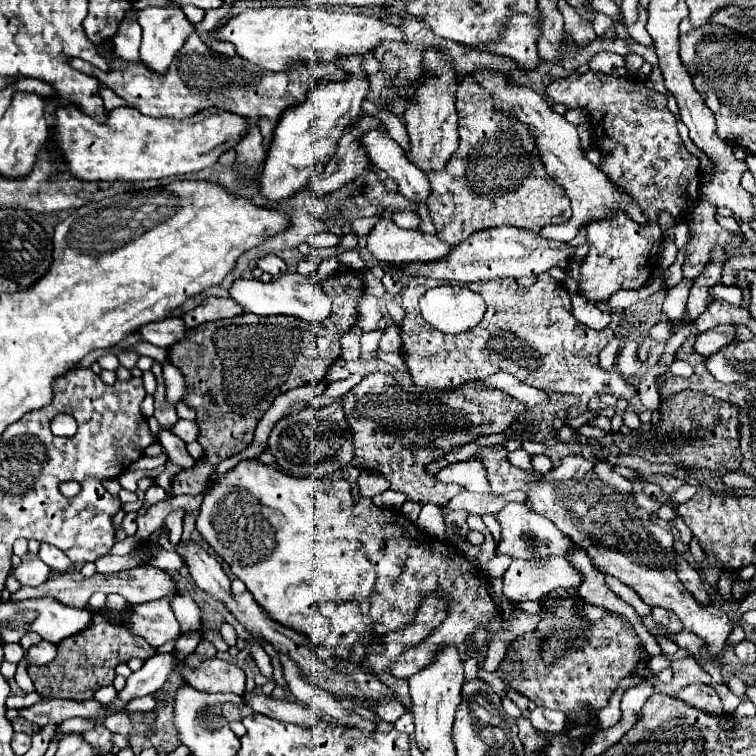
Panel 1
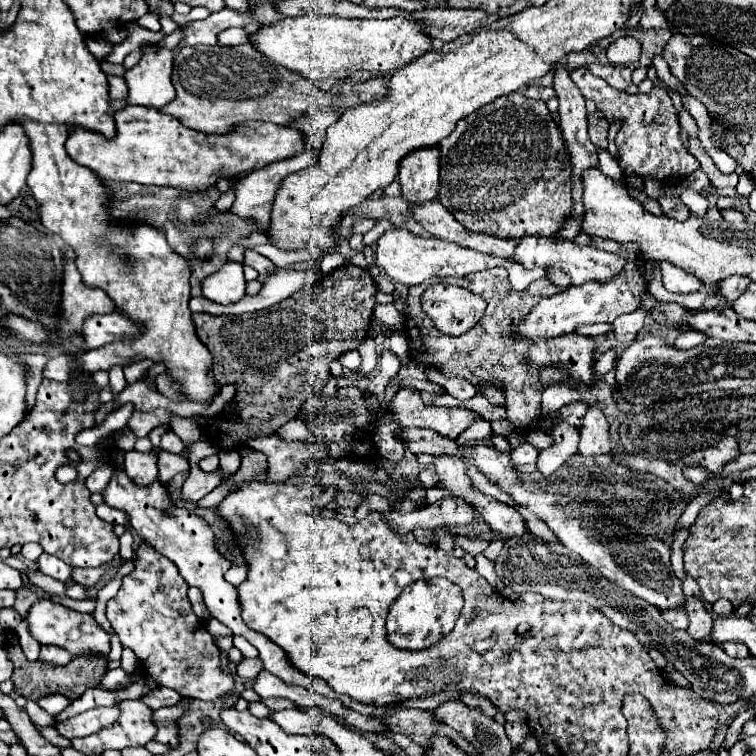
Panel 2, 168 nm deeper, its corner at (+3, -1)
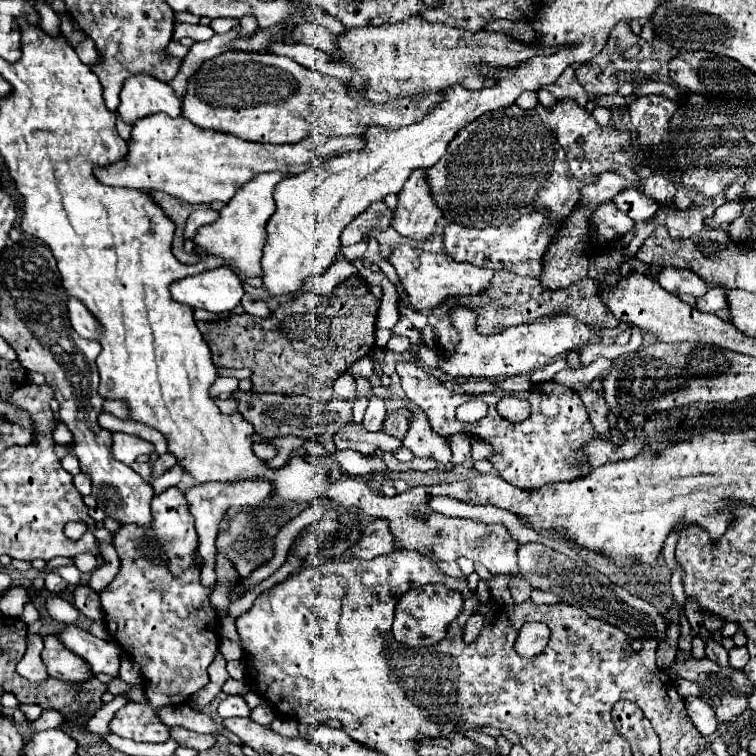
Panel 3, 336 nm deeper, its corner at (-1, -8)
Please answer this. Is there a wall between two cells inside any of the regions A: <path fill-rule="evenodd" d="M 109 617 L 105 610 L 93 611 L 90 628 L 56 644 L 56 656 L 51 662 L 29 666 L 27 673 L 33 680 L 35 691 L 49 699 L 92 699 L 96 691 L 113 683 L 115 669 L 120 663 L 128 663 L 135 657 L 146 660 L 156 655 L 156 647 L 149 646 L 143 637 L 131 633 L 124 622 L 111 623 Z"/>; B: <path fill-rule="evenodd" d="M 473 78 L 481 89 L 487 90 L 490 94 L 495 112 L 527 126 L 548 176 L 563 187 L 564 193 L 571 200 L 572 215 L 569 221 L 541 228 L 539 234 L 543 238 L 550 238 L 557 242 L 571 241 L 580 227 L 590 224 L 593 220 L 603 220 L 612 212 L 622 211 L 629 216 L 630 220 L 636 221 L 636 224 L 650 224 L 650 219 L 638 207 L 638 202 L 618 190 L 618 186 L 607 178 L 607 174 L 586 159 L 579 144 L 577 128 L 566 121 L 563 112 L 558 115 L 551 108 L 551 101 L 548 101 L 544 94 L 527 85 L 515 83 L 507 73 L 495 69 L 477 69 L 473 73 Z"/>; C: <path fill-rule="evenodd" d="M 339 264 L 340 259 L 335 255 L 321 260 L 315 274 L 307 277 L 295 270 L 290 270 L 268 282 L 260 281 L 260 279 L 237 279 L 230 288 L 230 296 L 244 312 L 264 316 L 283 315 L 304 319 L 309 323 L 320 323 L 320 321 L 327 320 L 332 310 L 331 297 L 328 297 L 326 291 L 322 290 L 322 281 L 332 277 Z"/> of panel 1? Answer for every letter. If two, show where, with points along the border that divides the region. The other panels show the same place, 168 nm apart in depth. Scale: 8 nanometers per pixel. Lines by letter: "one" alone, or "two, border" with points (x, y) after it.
A: one
B: one
C: one

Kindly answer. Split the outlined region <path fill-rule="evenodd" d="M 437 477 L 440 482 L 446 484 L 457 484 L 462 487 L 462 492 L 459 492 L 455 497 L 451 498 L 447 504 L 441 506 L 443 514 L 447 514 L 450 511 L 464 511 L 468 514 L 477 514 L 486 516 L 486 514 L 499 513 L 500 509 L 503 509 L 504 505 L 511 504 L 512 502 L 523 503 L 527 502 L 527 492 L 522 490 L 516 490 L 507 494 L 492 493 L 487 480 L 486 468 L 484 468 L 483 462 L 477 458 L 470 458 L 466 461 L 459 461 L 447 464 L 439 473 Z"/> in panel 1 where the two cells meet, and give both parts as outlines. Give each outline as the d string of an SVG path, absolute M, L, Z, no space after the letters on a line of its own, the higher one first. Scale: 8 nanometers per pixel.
M475 457L447 464L439 471L437 477L442 483L461 486L462 490L486 494L491 492L486 468L483 462Z
M462 490L451 498L447 504L441 506L441 511L443 514L447 514L450 511L460 510L468 514L486 516L486 514L499 513L504 505L512 502L526 504L527 492L516 490L500 496L492 492L486 494Z

